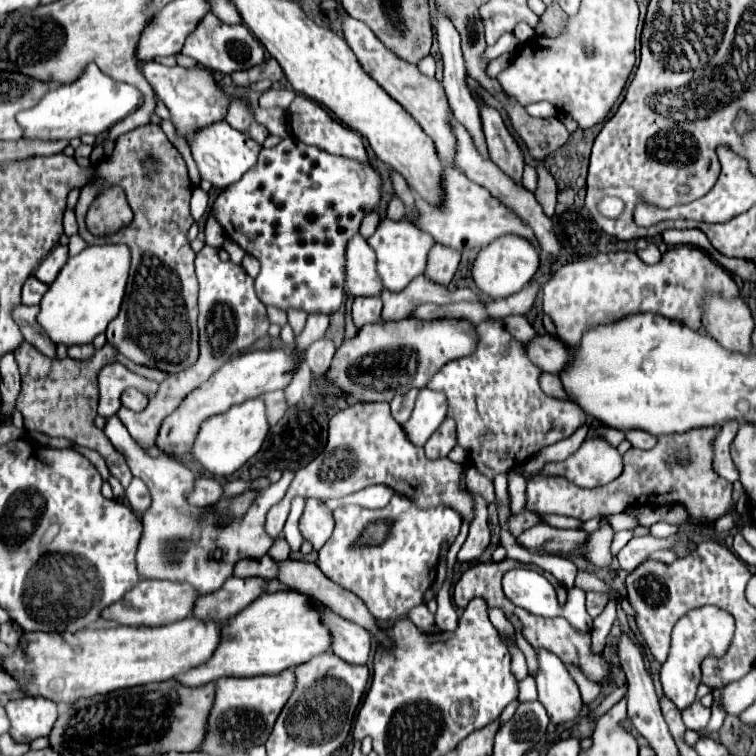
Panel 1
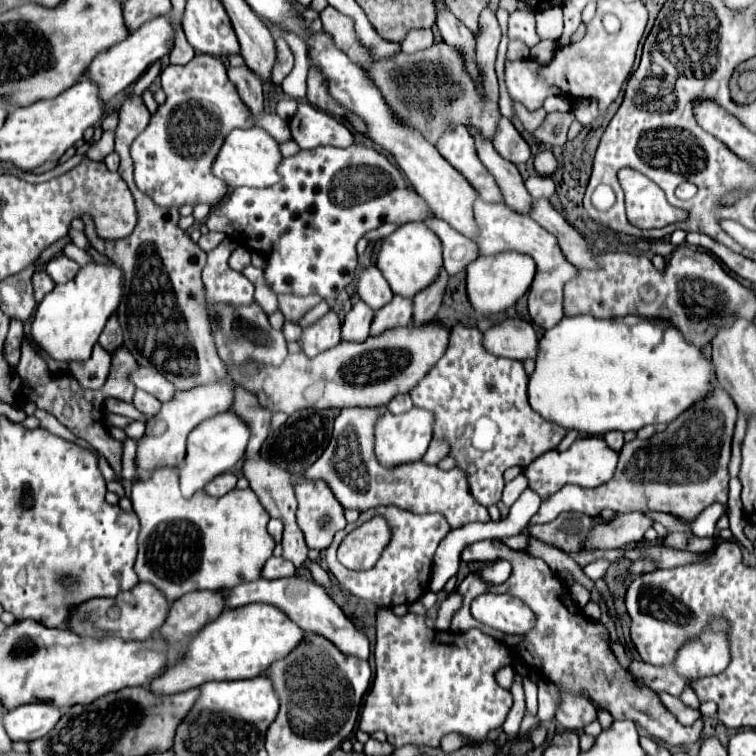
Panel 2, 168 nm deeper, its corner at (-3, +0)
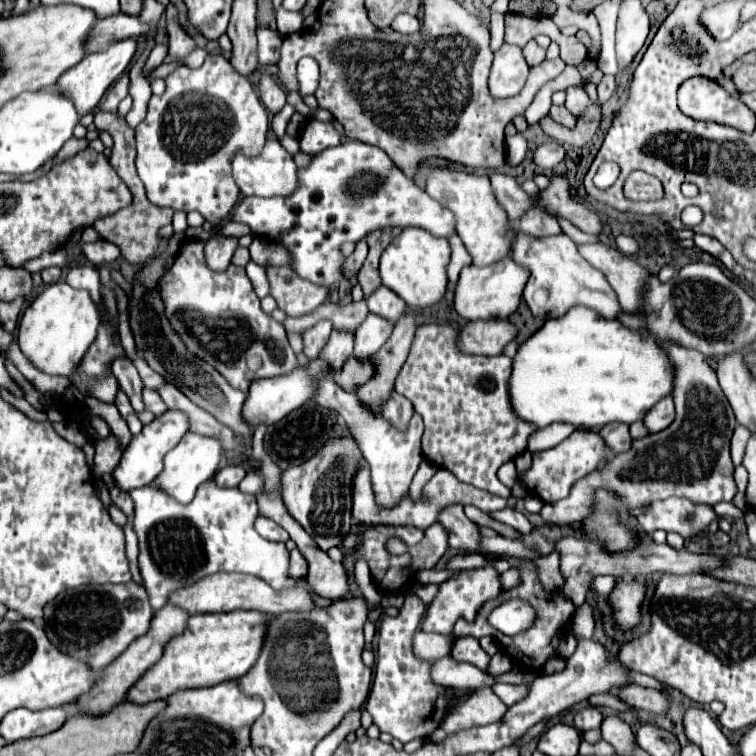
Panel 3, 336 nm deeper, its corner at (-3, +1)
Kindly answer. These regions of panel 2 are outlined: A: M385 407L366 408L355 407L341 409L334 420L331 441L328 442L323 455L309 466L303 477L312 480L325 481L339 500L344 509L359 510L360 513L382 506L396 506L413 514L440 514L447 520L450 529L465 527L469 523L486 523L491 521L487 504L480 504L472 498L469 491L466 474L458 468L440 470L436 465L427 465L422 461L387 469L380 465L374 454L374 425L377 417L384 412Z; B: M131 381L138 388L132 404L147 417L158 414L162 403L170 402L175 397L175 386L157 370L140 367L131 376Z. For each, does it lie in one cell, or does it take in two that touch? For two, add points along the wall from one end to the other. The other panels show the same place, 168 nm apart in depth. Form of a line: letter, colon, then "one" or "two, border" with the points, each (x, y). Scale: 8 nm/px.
A: one
B: two, border (138, 389), (142, 388), (148, 391), (161, 403)

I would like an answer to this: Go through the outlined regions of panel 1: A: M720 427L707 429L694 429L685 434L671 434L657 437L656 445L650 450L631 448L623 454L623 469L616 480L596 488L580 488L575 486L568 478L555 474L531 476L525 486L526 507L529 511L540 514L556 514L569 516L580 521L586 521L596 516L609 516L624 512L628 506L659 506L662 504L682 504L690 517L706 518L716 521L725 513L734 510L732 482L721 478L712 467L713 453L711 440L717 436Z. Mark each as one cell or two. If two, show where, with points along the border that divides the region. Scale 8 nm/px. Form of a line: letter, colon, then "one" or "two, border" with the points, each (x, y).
A: one

